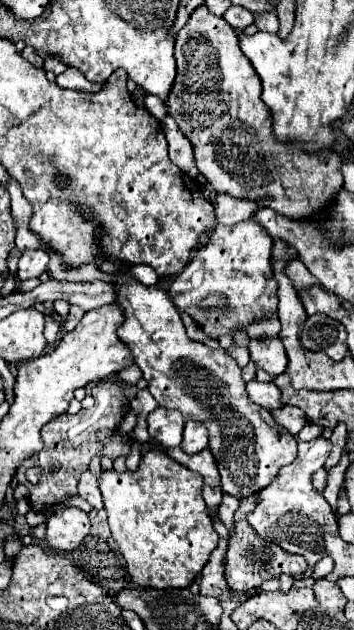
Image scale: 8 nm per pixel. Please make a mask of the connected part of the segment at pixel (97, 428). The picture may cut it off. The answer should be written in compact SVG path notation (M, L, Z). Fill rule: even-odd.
M100 381L92 389L92 397L96 397L96 405L90 409L80 409L76 415L60 415L54 421L46 423L42 429L42 441L44 449L34 455L32 459L24 461L24 465L18 469L16 479L18 483L26 485L29 489L28 502L35 511L50 509L58 504L60 499L66 495L76 495L78 479L80 475L90 467L90 461L94 455L108 455L112 461L118 457L128 457L130 447L124 443L124 437L118 433L122 419L126 417L126 409L130 407L128 397L124 395L122 387L112 381ZM52 461L60 461L62 467L54 475L48 475L48 467ZM30 467L40 467L42 469L42 481L38 485L28 483L26 479L26 469ZM56 497L56 499L54 499Z

